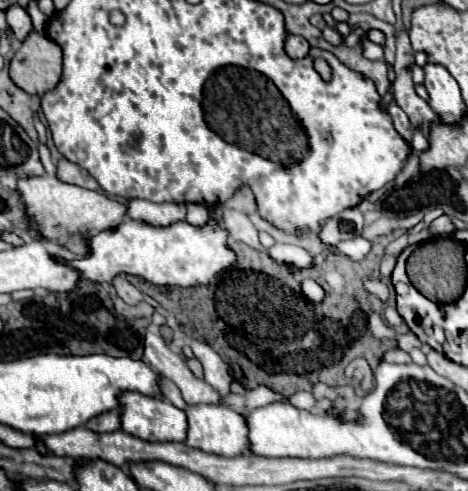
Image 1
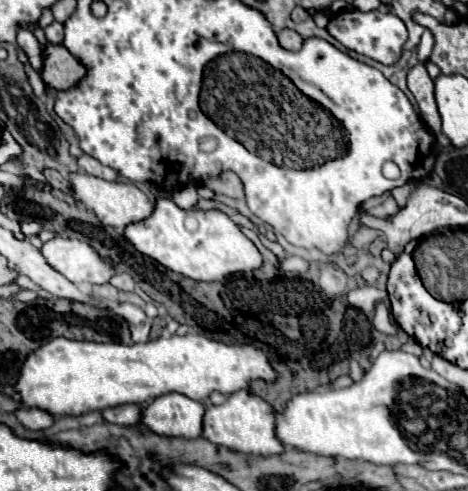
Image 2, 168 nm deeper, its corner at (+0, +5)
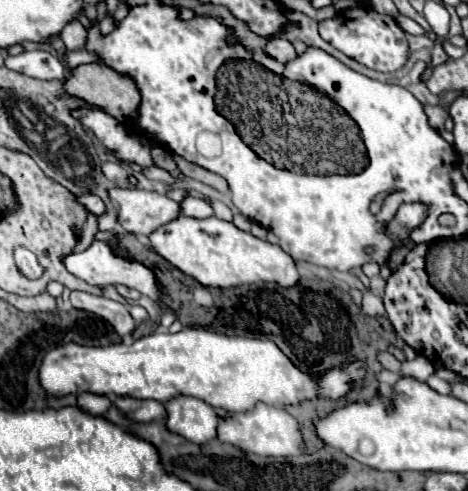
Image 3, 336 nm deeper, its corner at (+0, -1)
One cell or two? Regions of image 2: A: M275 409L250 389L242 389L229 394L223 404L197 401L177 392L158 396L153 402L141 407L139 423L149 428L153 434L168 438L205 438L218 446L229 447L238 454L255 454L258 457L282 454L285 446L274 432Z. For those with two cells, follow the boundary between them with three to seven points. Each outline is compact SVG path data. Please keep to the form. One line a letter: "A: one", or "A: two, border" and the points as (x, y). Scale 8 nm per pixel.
A: two, border (205, 404), (201, 420), (201, 436)

